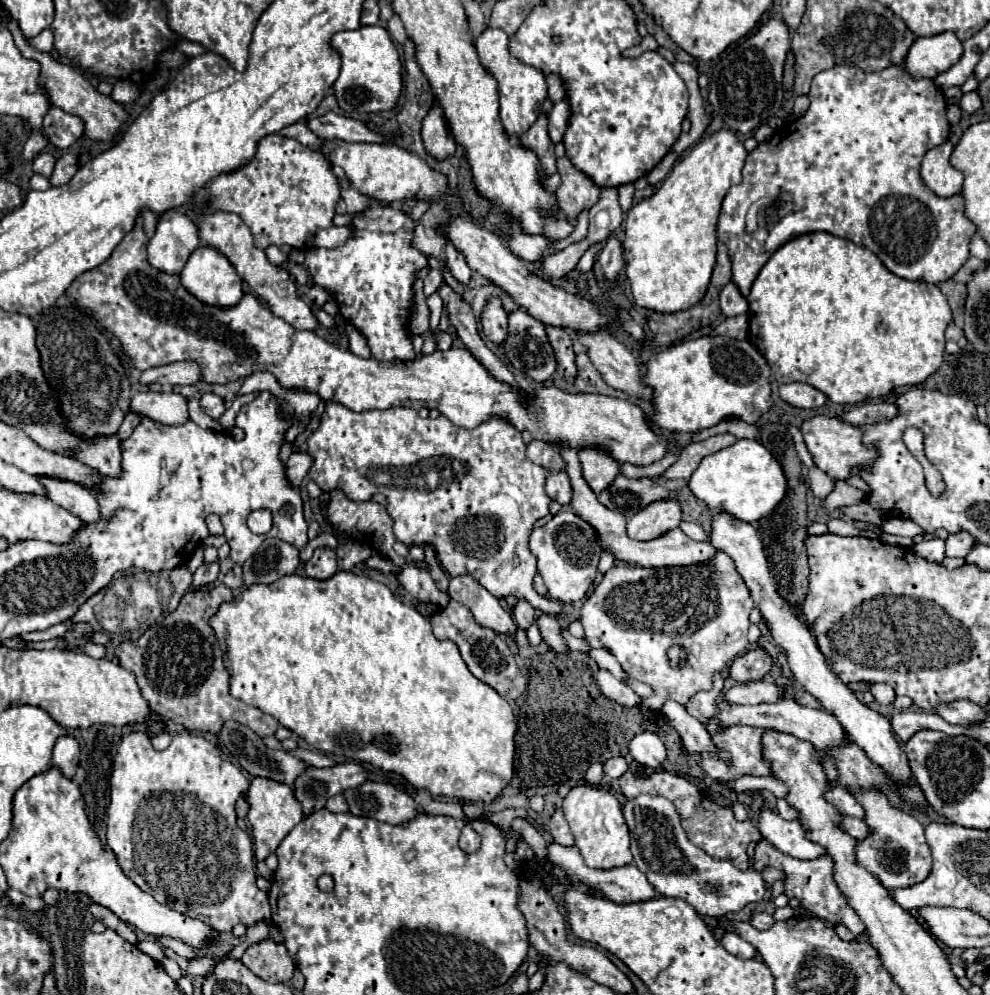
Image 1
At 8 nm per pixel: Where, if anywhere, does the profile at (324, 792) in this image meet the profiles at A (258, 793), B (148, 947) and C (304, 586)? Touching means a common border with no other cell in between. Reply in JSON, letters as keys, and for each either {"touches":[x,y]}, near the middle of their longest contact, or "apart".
{"A":{"touches":[298,802]},"B":"apart","C":{"touches":[355,760]}}

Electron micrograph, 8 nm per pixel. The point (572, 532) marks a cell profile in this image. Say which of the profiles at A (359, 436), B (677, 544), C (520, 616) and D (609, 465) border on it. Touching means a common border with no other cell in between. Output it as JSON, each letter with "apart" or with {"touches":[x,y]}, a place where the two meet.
{"A":{"touches":[531,551]},"B":{"touches":[589,523]},"C":"apart","D":"apart"}

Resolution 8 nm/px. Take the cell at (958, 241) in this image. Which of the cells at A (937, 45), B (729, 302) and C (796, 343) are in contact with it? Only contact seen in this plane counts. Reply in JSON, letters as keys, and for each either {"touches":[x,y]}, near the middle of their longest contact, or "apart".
{"A":{"touches":[915,78]},"B":{"touches":[738,288]},"C":{"touches":[877,257]}}

